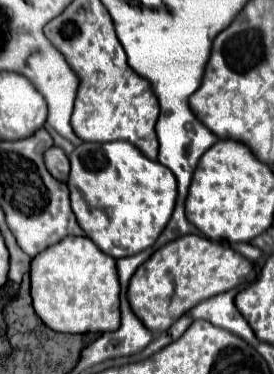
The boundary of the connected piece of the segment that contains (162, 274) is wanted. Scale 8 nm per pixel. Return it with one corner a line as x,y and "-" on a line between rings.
185,235
169,241
141,267
137,267
127,287
127,299
133,313
141,319
141,323
145,323
145,327
149,327
153,333
163,333
197,303
217,293
235,289
241,283
251,283
253,279
253,263
235,253
231,247
223,247
201,235

